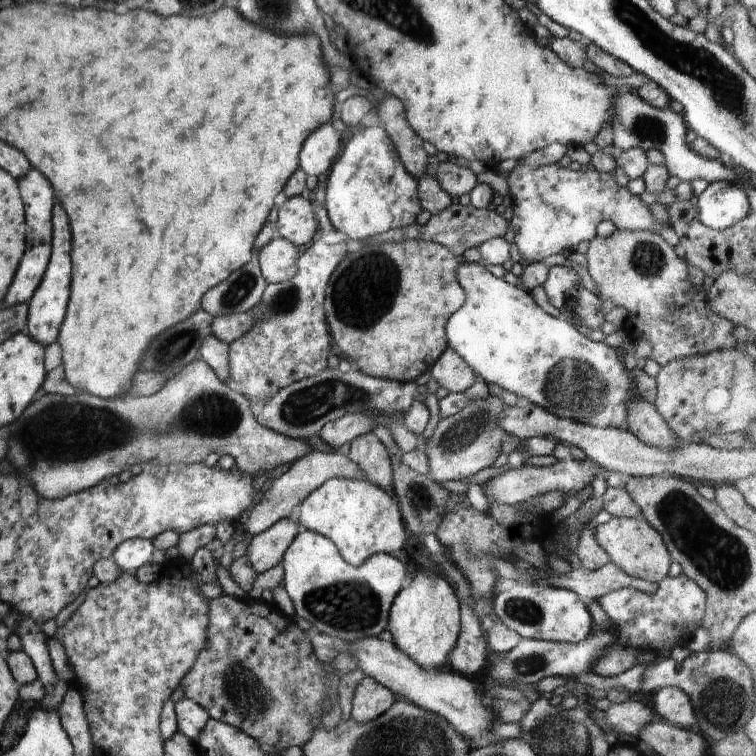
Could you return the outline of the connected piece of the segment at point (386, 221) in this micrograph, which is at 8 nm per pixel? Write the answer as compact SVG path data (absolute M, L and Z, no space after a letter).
M382 125L358 130L343 147L325 177L327 185L324 206L330 222L333 228L345 232L352 240L361 241L368 236L410 226L417 222L417 216L422 212L423 208L418 199L418 180L404 168L396 145L385 133Z

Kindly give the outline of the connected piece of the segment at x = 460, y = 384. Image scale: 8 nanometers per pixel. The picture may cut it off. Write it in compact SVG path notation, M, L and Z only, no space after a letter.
M450 346L440 355L440 358L429 370L431 378L435 378L439 386L447 388L449 392L460 392L472 386L475 382L475 372L466 361Z

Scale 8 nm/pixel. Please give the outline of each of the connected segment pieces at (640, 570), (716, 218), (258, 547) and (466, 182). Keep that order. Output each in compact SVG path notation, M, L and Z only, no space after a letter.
M612 517L608 522L596 527L595 539L619 569L636 578L659 583L668 574L673 562L660 534L642 517Z
M728 181L709 183L696 206L698 218L714 230L730 228L751 209L746 191L740 184Z
M288 518L280 519L270 528L253 536L246 556L250 559L255 571L266 574L266 571L278 564L290 543L298 534L298 525Z
M449 160L436 163L438 168L434 176L436 176L440 188L451 197L470 194L470 191L477 185L476 175L470 167L458 166Z

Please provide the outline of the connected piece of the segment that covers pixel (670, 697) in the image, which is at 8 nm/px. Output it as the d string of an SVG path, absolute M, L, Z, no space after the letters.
M662 687L656 690L653 711L658 718L673 726L686 729L697 722L688 695L676 687Z

